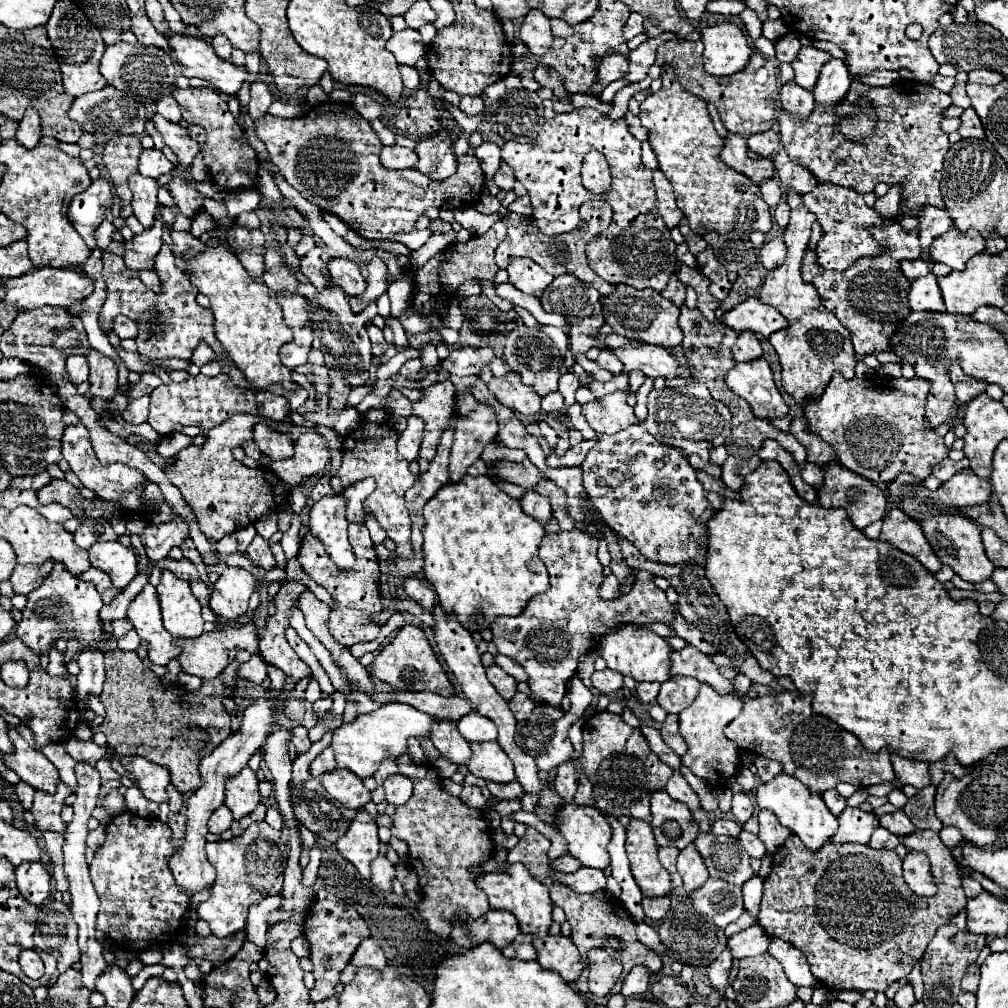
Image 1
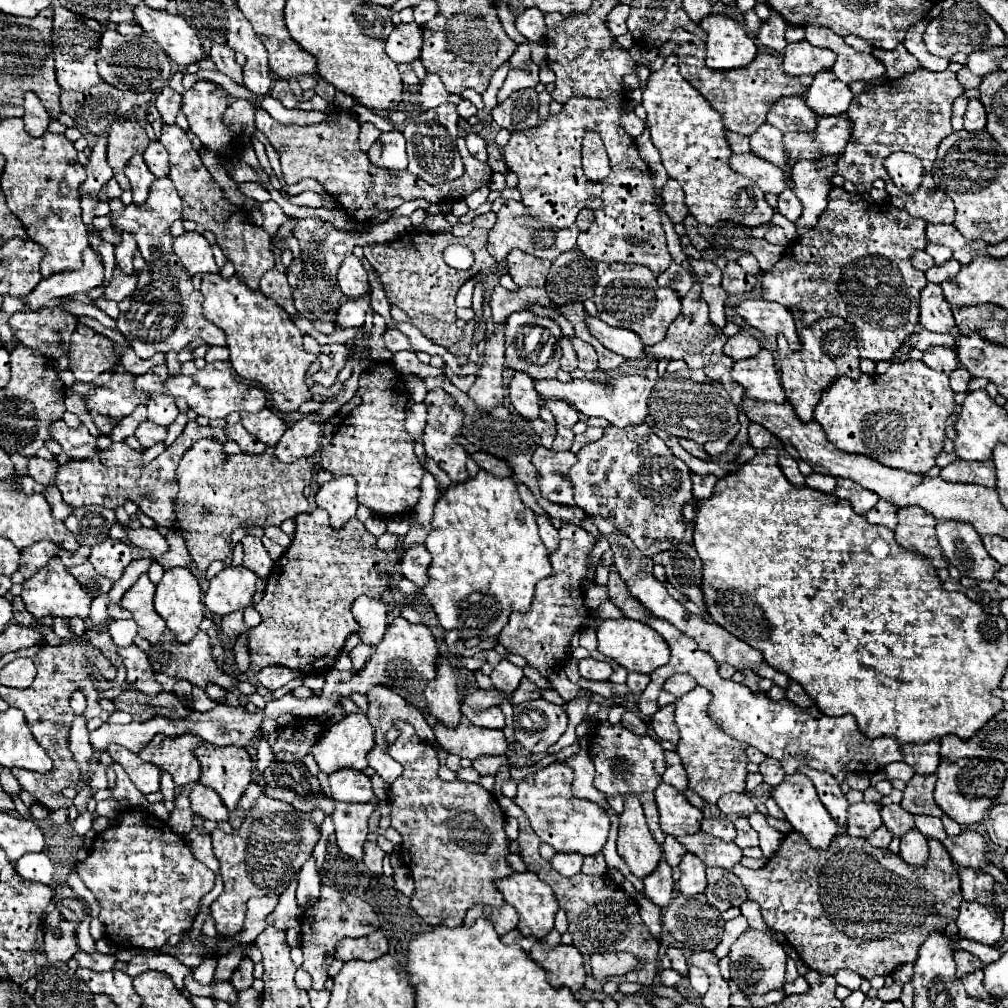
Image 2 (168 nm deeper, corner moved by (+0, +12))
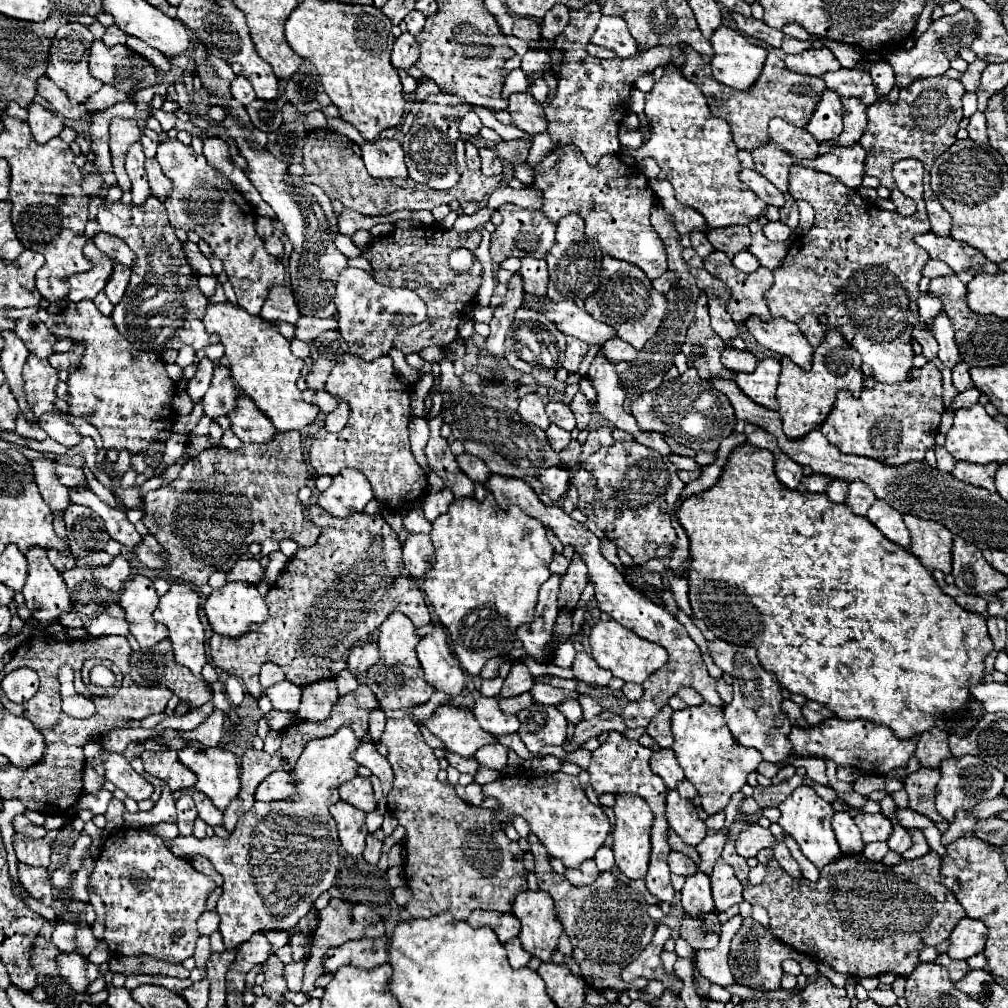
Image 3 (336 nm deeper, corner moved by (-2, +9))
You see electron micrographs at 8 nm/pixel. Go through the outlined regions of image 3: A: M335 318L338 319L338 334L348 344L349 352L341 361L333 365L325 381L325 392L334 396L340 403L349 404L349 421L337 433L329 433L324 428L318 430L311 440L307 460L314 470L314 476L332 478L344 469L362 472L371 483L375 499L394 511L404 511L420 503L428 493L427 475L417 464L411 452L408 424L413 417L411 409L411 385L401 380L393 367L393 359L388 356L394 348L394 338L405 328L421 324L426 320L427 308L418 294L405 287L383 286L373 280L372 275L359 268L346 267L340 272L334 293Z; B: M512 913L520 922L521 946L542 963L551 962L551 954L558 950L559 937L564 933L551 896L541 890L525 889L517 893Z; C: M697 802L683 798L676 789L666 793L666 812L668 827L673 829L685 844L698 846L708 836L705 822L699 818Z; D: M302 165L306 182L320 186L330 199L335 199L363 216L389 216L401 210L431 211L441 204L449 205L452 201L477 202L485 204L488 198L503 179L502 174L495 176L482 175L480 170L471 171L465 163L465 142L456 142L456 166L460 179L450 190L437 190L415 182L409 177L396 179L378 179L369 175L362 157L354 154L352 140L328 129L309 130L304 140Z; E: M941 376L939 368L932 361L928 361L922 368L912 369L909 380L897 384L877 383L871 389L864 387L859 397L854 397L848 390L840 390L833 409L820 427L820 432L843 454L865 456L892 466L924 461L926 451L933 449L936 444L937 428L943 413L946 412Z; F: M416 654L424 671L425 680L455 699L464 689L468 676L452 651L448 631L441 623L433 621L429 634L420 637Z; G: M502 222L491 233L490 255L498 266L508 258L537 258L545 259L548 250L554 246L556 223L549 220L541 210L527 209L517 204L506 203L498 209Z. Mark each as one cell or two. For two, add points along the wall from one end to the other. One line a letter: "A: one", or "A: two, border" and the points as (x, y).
A: two, border (349, 353), (366, 360), (374, 359), (380, 355), (387, 355)
B: one
C: one
D: one
E: one
F: one
G: one

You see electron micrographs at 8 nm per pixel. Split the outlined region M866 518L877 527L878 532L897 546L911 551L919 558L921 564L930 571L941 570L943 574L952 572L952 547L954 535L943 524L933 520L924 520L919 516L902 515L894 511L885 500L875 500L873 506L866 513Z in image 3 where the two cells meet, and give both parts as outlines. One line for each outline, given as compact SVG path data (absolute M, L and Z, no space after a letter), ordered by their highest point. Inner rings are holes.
M875 500L866 513L866 518L877 527L878 532L897 546L910 551L911 536L903 515L894 511L885 500Z
M903 515L911 536L910 551L930 571L952 572L952 547L954 535L943 524L924 520L919 516Z

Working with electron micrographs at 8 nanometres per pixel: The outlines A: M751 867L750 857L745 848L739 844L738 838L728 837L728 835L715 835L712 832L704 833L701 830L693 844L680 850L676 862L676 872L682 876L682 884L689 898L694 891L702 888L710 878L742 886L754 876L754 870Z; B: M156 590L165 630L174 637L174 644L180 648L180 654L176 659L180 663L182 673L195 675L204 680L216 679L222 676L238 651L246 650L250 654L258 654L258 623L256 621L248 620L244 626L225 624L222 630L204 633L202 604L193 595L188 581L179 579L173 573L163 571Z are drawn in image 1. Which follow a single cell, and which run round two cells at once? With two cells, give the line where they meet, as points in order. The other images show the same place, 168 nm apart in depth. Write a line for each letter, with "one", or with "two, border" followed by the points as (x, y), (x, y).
A: two, border (693, 844), (694, 849), (702, 858), (710, 877)
B: two, border (203, 633), (193, 638), (174, 638)

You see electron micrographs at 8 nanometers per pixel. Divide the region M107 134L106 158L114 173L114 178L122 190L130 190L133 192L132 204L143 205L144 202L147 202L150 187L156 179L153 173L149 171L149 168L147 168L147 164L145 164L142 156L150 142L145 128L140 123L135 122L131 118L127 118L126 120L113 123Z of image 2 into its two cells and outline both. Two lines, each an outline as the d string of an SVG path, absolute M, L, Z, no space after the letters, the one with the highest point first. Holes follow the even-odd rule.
M131 118L113 123L107 134L107 162L121 189L130 190L130 181L125 176L125 166L130 157L143 154L149 146L150 139L145 128Z
M142 154L130 157L130 161L125 166L125 176L130 181L130 191L133 192L132 204L143 205L144 202L147 202L150 187L156 177L147 168Z

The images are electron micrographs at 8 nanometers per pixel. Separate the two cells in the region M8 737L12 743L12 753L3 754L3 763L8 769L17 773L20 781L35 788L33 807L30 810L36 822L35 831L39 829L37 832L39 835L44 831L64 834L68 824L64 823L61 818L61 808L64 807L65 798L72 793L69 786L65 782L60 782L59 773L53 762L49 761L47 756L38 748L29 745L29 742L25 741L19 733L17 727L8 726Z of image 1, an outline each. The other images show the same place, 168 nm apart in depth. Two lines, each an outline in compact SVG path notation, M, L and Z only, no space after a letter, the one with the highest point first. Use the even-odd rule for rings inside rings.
M8 726L8 737L12 743L12 753L3 754L3 763L15 771L20 781L28 783L35 790L39 789L53 795L57 782L60 782L57 768L38 748L25 741L17 727Z
M57 782L56 792L53 795L45 793L39 789L34 791L33 807L30 812L33 813L39 835L44 831L53 831L64 834L67 829L67 823L61 818L61 808L64 807L65 798L71 795L69 786L65 782Z

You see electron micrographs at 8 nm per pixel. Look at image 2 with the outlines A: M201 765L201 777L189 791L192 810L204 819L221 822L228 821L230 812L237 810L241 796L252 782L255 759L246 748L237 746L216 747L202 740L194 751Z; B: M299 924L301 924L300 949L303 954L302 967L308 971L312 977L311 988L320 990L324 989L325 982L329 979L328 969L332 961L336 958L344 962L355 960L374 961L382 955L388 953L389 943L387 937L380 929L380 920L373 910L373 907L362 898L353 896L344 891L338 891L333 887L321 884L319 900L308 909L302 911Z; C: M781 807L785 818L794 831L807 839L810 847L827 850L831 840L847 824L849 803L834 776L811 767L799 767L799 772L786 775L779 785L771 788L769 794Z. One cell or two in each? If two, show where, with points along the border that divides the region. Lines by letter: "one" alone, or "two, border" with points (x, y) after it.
A: two, border (198, 782), (209, 786), (230, 811)
B: two, border (379, 928), (362, 936), (343, 938), (335, 946), (335, 958)
C: two, border (799, 772), (802, 772), (812, 782), (818, 798), (826, 808), (826, 811), (841, 829)

